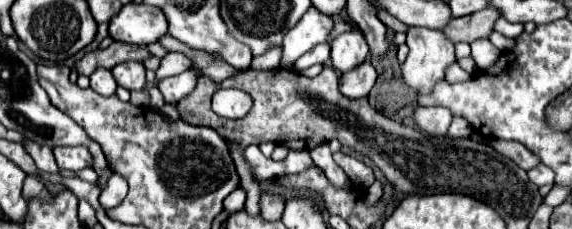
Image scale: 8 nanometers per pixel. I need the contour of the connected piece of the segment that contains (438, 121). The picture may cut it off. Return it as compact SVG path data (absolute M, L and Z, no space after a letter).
M417 106L413 112L413 120L415 120L419 130L423 130L431 136L445 136L453 116L443 106L429 106L429 108Z

